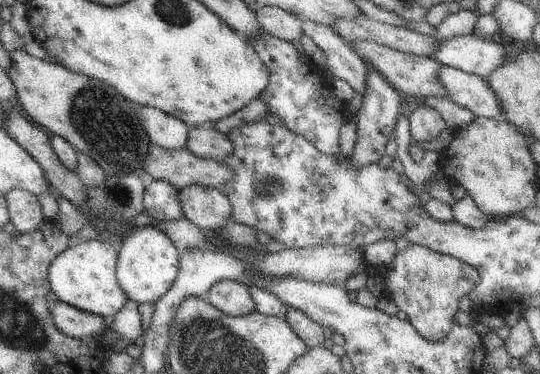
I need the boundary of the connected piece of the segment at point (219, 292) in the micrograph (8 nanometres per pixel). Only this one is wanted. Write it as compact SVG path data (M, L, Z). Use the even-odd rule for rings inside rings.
M220 280L209 289L206 300L232 317L242 317L255 309L248 288L234 280Z

